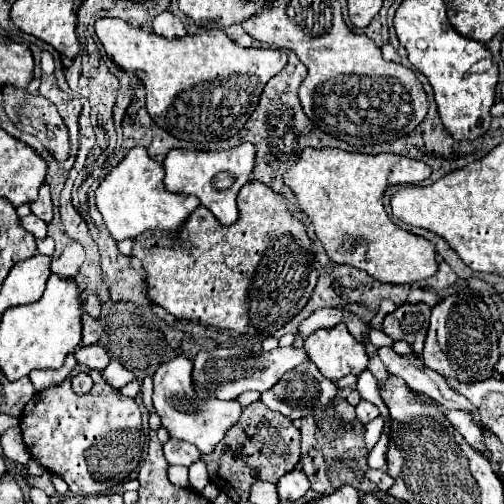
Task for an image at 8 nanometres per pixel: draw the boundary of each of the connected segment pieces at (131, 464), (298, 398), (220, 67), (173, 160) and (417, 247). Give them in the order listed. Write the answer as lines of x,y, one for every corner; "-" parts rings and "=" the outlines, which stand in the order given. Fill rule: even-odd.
87,369
87,373
93,377
93,389
79,397
71,391
71,377
67,377
63,383
43,389
35,393
35,397
27,403
23,415
21,415
21,431
23,431
23,441
31,453
43,467
47,467
51,473
61,475
69,491
73,495
99,495
113,485
127,481
133,471
137,471
145,447
145,435
141,429
141,417
139,417
139,407
133,399
123,397
117,389
107,385
101,377
99,371
=
307,361
307,363
301,363
297,369
287,371
273,389
261,393
261,401
271,411
279,411
291,419
301,419
305,415
313,415
317,409
325,409
329,405
329,401
335,399
337,391
339,391
339,387
333,381
323,379
321,371
315,367
315,363
=
101,17
95,21
95,33
105,47
105,53
115,61
115,65
119,65
127,73
137,75
145,83
147,111
153,121
183,141
209,143
233,137
245,125
251,111
255,111
265,83
287,65
285,51
269,47
239,47
221,29
205,29
197,35
167,39
155,33
147,33
139,27
131,27
123,19
=
243,143
227,151
185,151
171,149
163,161
165,187
173,193
187,193
199,197
199,201
223,223
231,225
237,221
237,193
249,181
255,161
255,147
=
307,147
299,161
285,171
283,179
297,193
299,207
313,221
317,237
335,263
363,269
383,283
415,283
435,275
435,245
397,227
383,209
381,197
397,159
407,157

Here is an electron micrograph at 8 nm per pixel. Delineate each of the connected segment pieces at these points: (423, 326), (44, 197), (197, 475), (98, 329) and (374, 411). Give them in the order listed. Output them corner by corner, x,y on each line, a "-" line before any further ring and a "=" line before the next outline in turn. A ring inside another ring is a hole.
403,303
393,313
389,313
383,321
383,331
391,339
403,339
407,341
417,353
423,351
425,335
427,335
427,323
429,323
429,311
431,307
425,303
=
43,183
43,187
39,189
39,199
29,203
31,205
31,211
43,219
45,223
49,223
53,219
53,203
51,203
51,193
49,193
49,185
=
199,460
199,464
193,464
188,468
188,477
190,485
198,492
211,482
205,463
=
85,313
83,315
83,339
81,339
81,343
83,345
93,345
93,343
99,341
101,333
103,333
103,325
99,323
99,319
=
359,401
355,411
357,411
357,417
359,417
361,423
369,423
371,419
375,419
379,415
379,409
369,401

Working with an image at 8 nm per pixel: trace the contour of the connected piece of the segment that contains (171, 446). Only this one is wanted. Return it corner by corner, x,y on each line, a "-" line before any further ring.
169,439
165,445
163,445
163,455
165,455
165,461
169,465
185,465
189,467
191,463
195,463
199,459
199,449
195,449
191,443
187,441
179,441
179,439

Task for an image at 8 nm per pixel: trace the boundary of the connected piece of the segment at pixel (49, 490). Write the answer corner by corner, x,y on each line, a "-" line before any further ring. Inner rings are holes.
45,472
45,475
41,475
41,477
31,477
31,483
35,487
39,487
39,489
45,491
50,497
56,494
55,488
51,483
51,474
49,472

